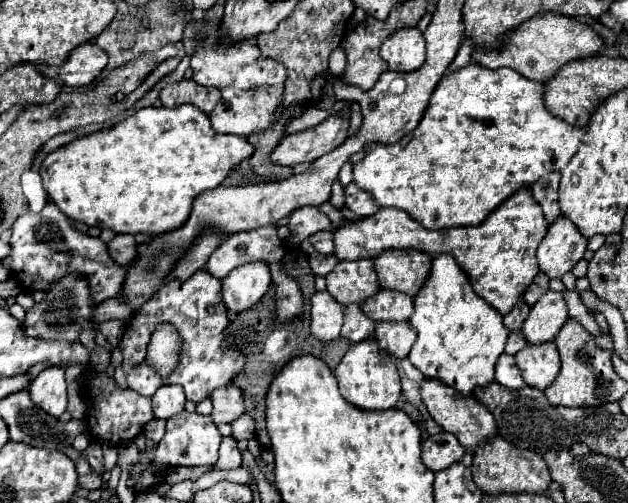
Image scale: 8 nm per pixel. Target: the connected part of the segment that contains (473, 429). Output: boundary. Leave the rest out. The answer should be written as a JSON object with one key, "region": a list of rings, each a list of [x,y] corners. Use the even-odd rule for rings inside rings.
{"region":[[[423,378],[419,382],[419,390],[421,390],[421,398],[429,410],[429,414],[433,416],[433,420],[445,430],[457,436],[457,440],[469,450],[473,452],[477,448],[479,442],[483,442],[483,438],[489,438],[493,434],[497,434],[495,430],[495,422],[493,416],[489,414],[489,410],[485,410],[485,406],[481,402],[477,402],[473,396],[463,396],[461,392],[457,392],[455,388],[445,386],[443,382],[437,382],[435,378]]]}

